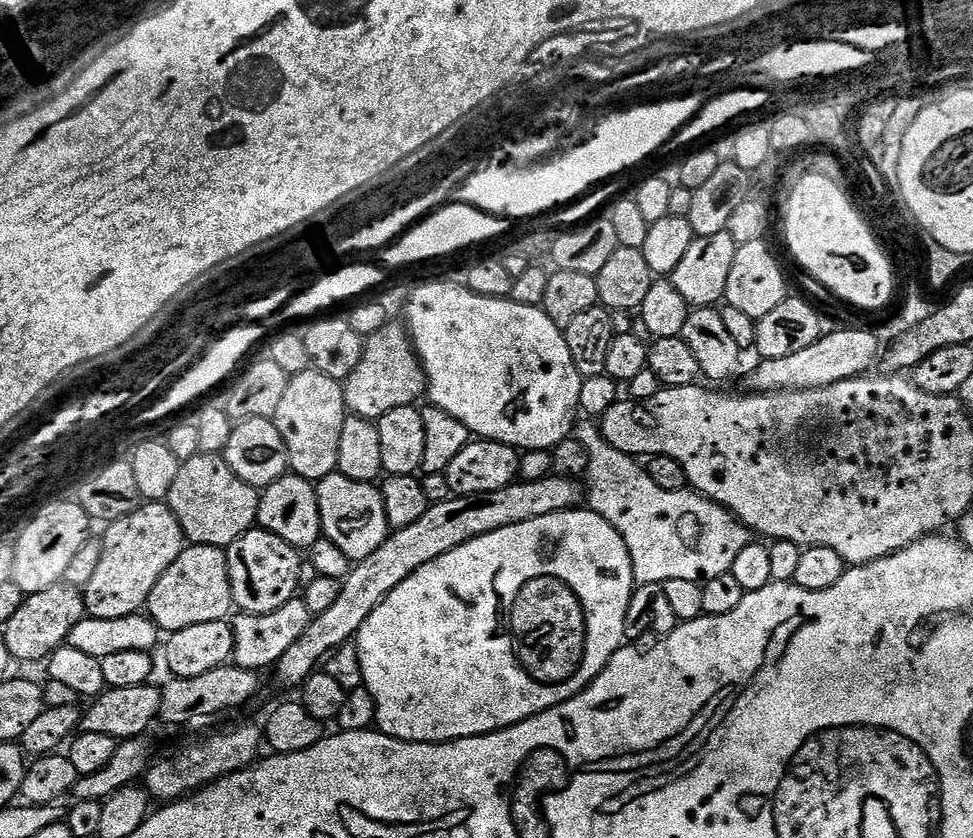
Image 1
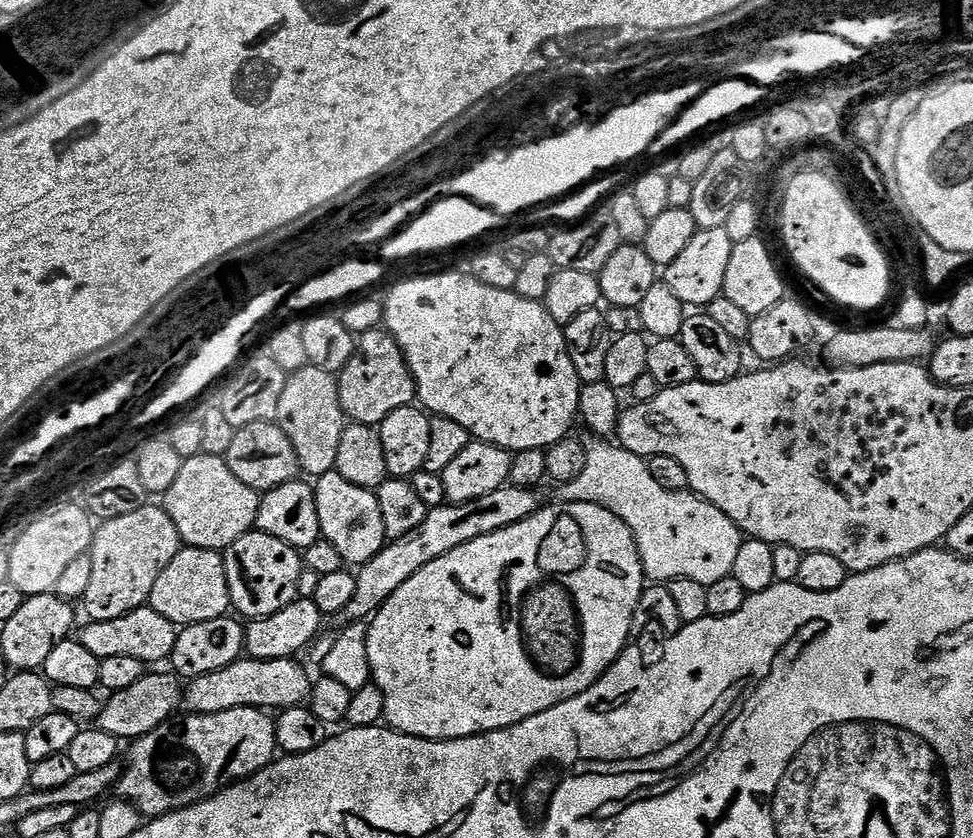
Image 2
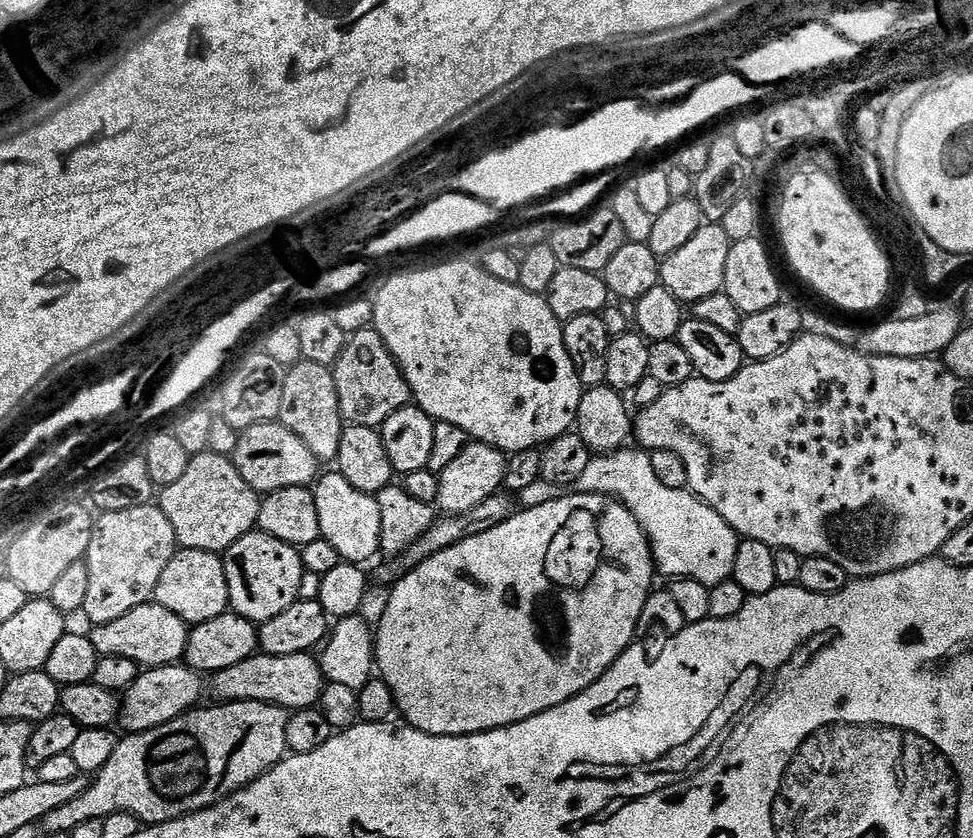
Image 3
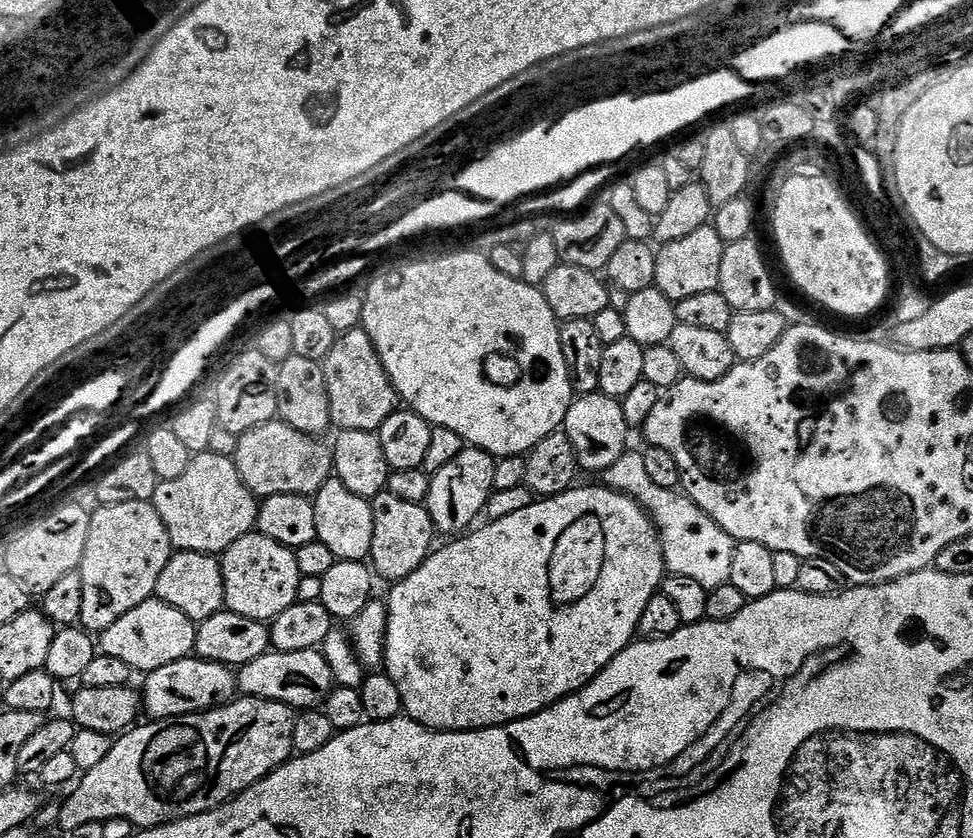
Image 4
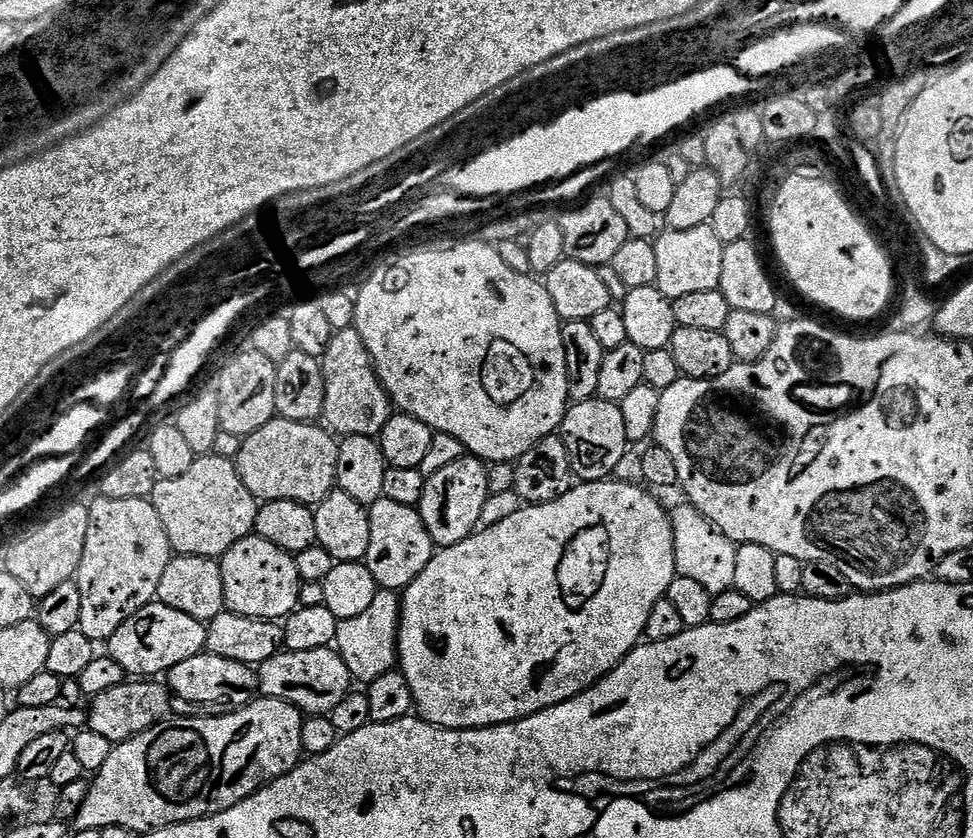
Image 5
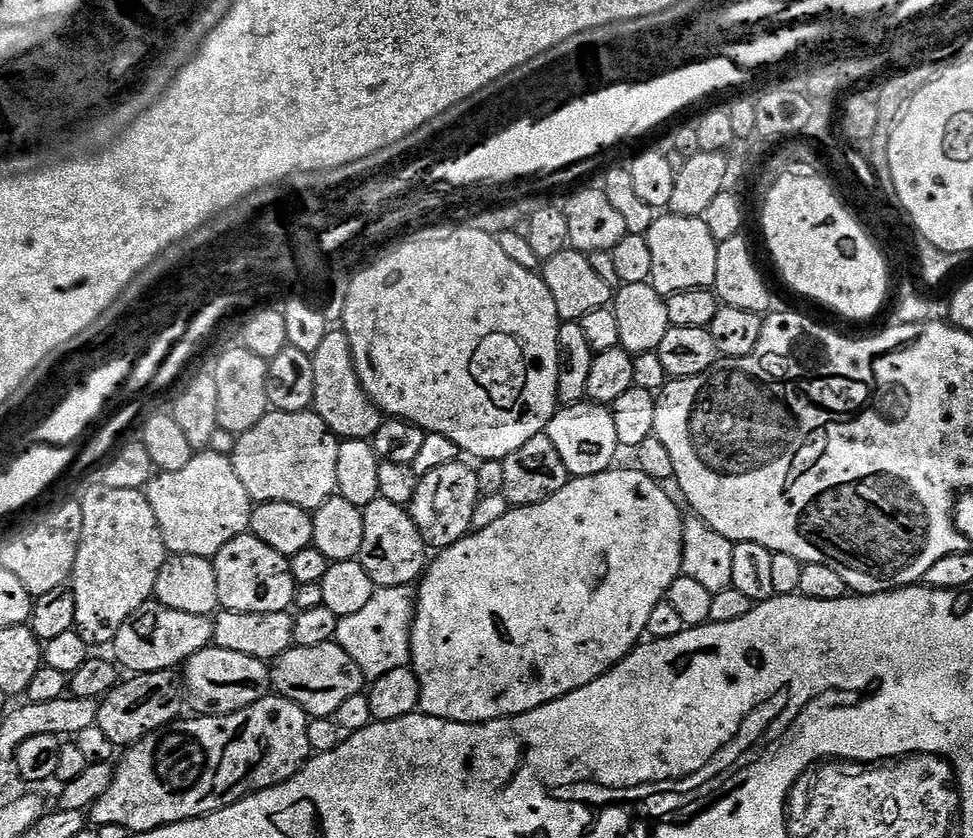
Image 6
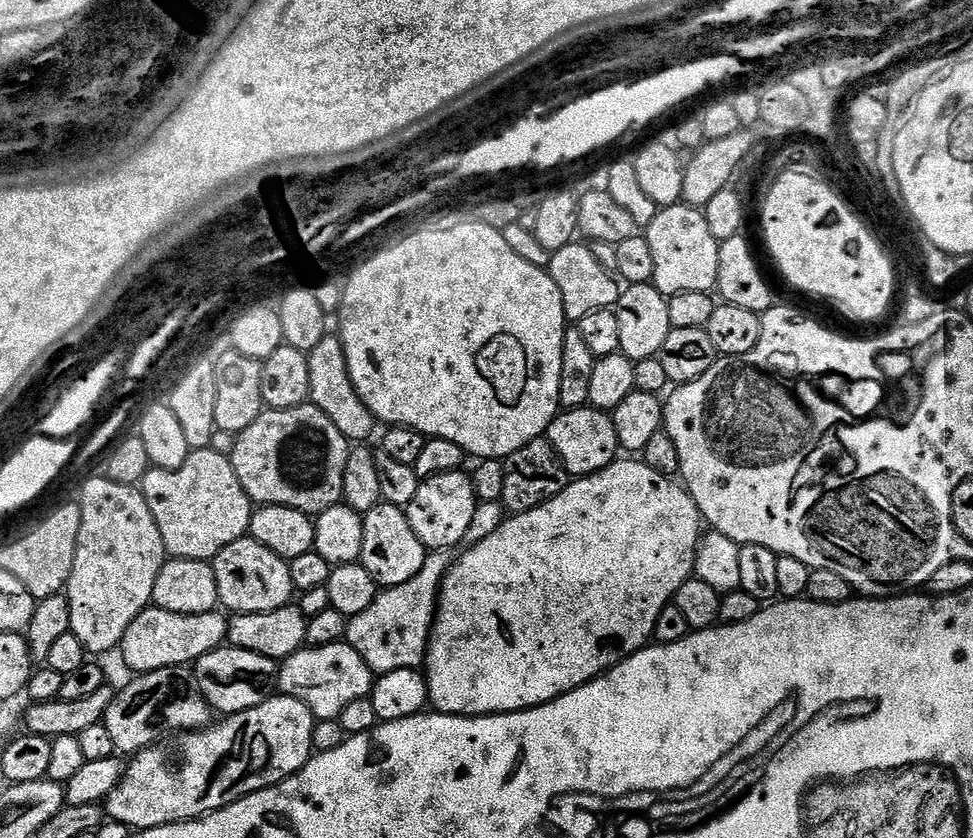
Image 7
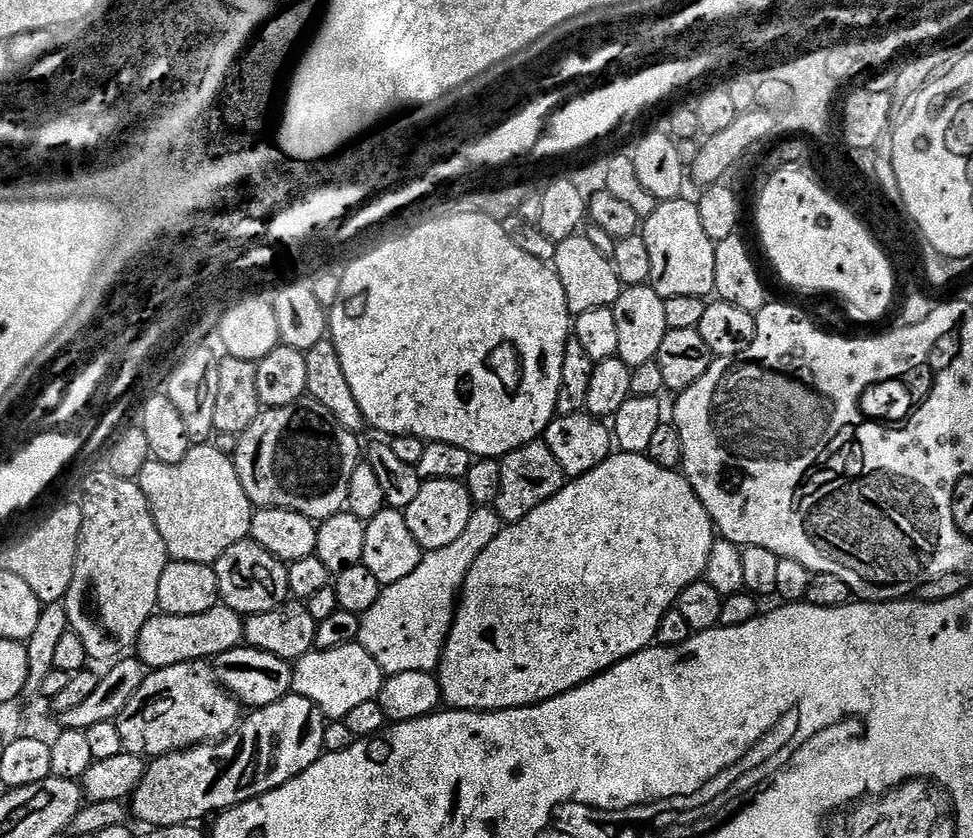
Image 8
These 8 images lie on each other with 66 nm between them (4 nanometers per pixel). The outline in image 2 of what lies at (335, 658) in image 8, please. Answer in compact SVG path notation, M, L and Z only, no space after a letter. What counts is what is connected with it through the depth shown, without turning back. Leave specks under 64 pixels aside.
M241 658L222 670L202 674L191 681L182 692L182 708L185 713L201 716L218 714L222 710L259 708L283 710L301 707L312 690L312 680L302 665L291 660L254 660Z

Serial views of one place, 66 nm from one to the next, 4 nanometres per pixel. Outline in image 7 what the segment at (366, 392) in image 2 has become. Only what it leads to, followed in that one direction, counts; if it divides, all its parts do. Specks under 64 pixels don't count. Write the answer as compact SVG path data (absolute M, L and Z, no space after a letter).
M326 334L322 338L322 342L318 342L318 346L314 346L314 350L307 353L307 357L310 366L310 390L308 395L311 403L316 404L318 410L322 410L322 414L326 414L326 418L330 418L330 422L334 422L334 426L338 426L338 430L342 430L342 434L349 442L368 442L368 439L372 436L372 431L378 428L378 421L366 406L366 402L362 402L358 390L354 390L354 382L350 378L350 370L346 366L346 354L339 335Z

